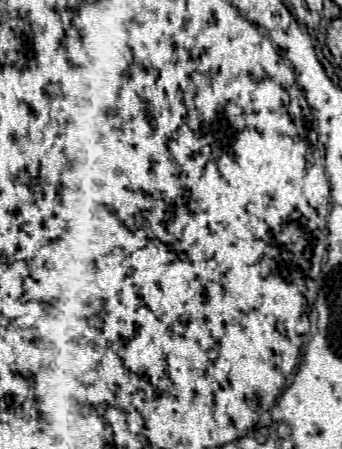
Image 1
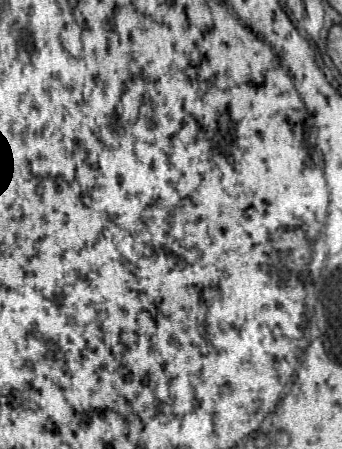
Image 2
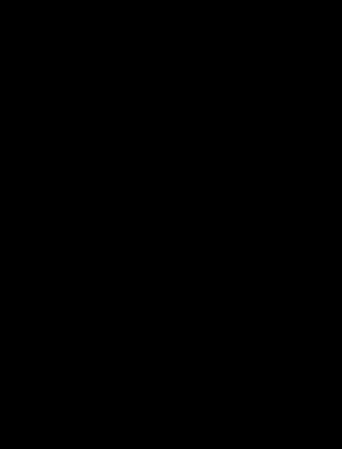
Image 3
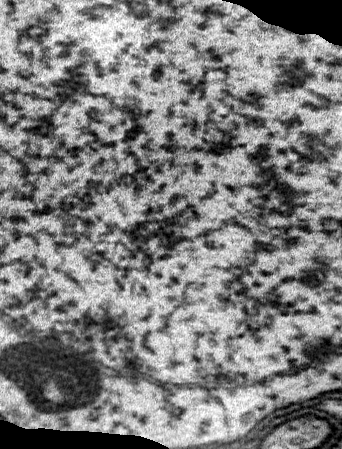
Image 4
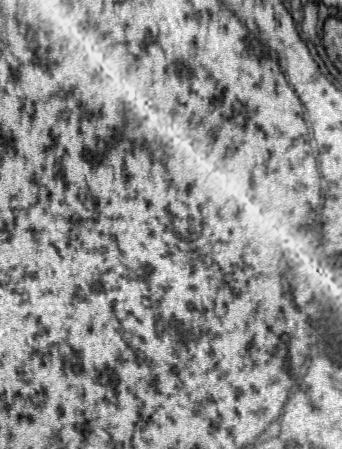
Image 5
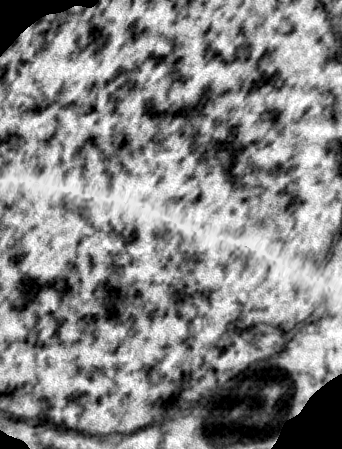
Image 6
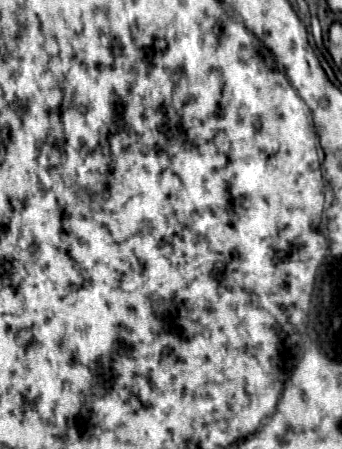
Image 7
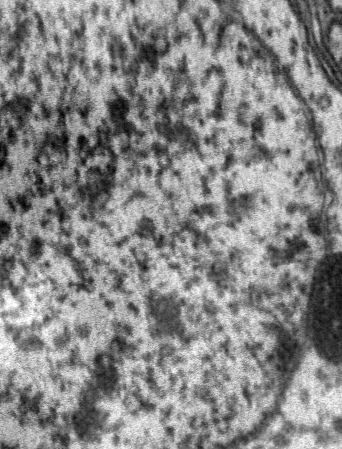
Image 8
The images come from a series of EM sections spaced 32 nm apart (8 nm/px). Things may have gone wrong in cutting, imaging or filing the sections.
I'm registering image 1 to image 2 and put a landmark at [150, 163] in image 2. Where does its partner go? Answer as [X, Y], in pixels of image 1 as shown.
[151, 156]

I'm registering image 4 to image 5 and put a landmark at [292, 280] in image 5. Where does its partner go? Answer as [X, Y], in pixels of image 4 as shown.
[97, 324]

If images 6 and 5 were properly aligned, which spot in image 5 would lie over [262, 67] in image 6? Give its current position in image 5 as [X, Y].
[132, 39]

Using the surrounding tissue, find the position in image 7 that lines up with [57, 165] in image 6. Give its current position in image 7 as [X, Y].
[56, 254]

